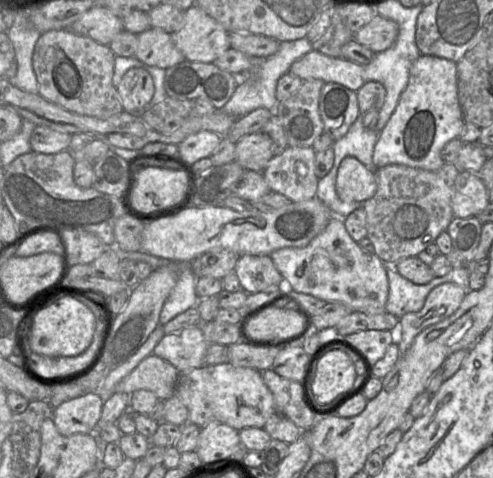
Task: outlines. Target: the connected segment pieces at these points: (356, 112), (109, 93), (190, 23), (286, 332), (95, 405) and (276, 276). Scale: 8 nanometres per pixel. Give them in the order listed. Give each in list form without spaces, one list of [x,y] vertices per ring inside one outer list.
[[[335,82],[325,83],[320,92],[319,113],[324,132],[337,141],[361,114],[357,91]]]
[[[70,30],[41,33],[33,55],[32,66],[38,82],[38,93],[64,109],[98,118],[108,118],[123,111],[120,97],[112,84],[115,55],[108,45]]]
[[[196,3],[184,11],[181,27],[171,36],[188,61],[213,63],[231,47],[229,32]]]
[[[268,308],[261,313],[249,317],[243,325],[244,336],[256,343],[276,343],[296,335],[303,328],[303,318],[291,309]]]
[[[90,392],[59,403],[52,411],[53,422],[60,434],[95,434],[103,400],[97,392]]]
[[[242,255],[234,273],[247,294],[263,292],[270,287],[284,286],[284,279],[269,255]]]

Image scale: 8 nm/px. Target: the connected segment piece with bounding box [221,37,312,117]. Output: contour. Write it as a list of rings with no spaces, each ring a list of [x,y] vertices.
[[[306,37],[293,41],[279,42],[276,53],[263,60],[255,60],[254,68],[241,77],[239,84],[228,102],[221,108],[227,114],[240,117],[257,108],[274,110],[276,99],[276,85],[279,78],[287,73],[291,65],[312,50],[312,42]]]

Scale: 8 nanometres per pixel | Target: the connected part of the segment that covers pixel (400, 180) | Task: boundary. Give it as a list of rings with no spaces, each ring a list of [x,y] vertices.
[[[445,163],[435,171],[410,167],[402,164],[390,164],[375,169],[377,190],[373,197],[362,203],[366,213],[367,236],[374,246],[374,253],[387,265],[395,265],[398,261],[417,257],[438,236],[446,231],[454,218],[452,210],[453,186],[461,170],[454,163]]]

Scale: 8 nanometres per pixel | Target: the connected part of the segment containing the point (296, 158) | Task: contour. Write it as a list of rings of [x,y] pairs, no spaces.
[[[288,146],[281,154],[273,156],[262,172],[270,191],[284,195],[292,202],[315,198],[319,181],[315,174],[315,155],[312,147]]]

